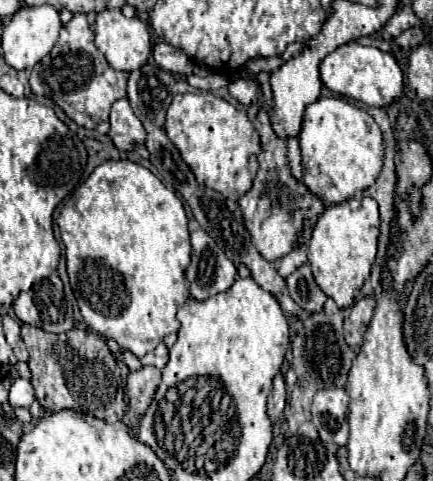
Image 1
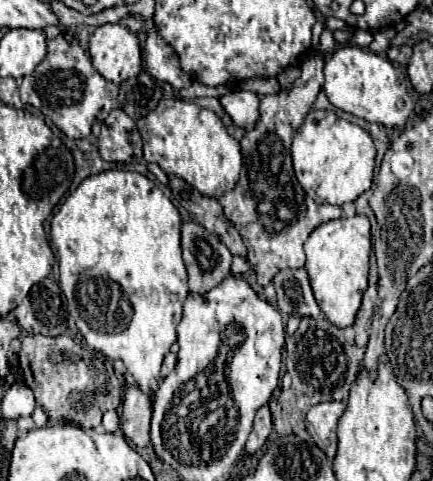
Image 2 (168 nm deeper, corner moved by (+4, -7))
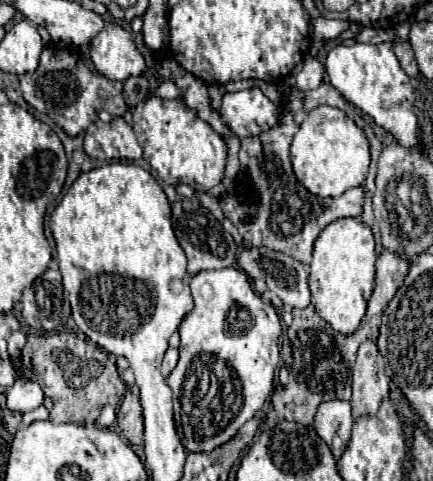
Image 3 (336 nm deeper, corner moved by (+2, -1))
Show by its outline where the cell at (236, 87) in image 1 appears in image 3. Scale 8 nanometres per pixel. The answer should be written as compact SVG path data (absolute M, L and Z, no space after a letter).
M257 87L225 93L219 113L237 137L257 135L277 123L275 105Z

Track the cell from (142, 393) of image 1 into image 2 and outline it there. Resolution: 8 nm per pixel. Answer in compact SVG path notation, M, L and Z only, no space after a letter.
M135 385L127 387L121 413L121 431L127 441L131 441L135 447L145 447L149 443L149 421L149 397Z

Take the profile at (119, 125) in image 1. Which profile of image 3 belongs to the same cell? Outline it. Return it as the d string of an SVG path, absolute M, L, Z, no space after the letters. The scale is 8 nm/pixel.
M113 117L111 123L95 121L85 131L85 153L95 159L141 159L141 147L137 143L131 123L123 117Z

